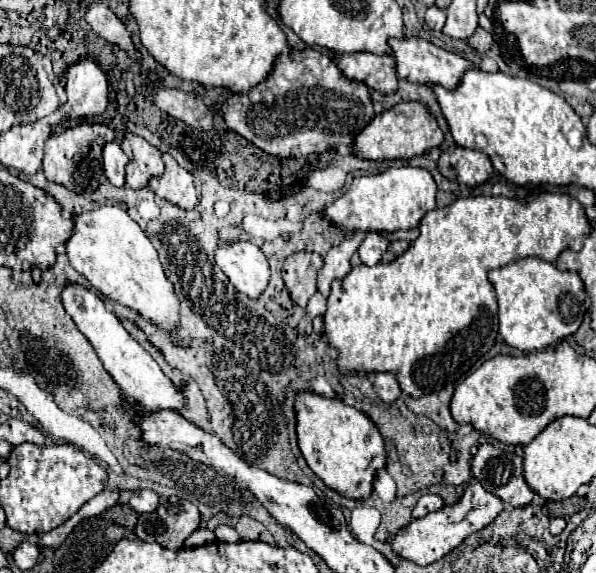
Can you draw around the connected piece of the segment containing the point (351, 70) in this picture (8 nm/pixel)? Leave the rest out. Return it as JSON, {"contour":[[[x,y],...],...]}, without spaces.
{"contour":[[[354,52],[336,56],[336,64],[350,80],[362,82],[372,90],[382,94],[392,94],[398,90],[398,74],[392,56]]]}

